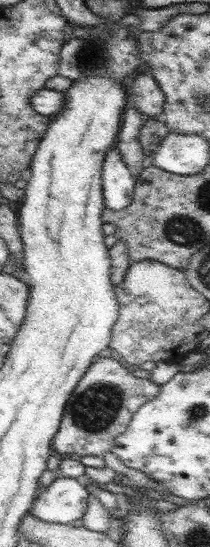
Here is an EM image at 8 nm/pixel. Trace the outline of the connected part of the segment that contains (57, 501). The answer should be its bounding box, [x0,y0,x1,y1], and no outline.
[28,475,88,524]

